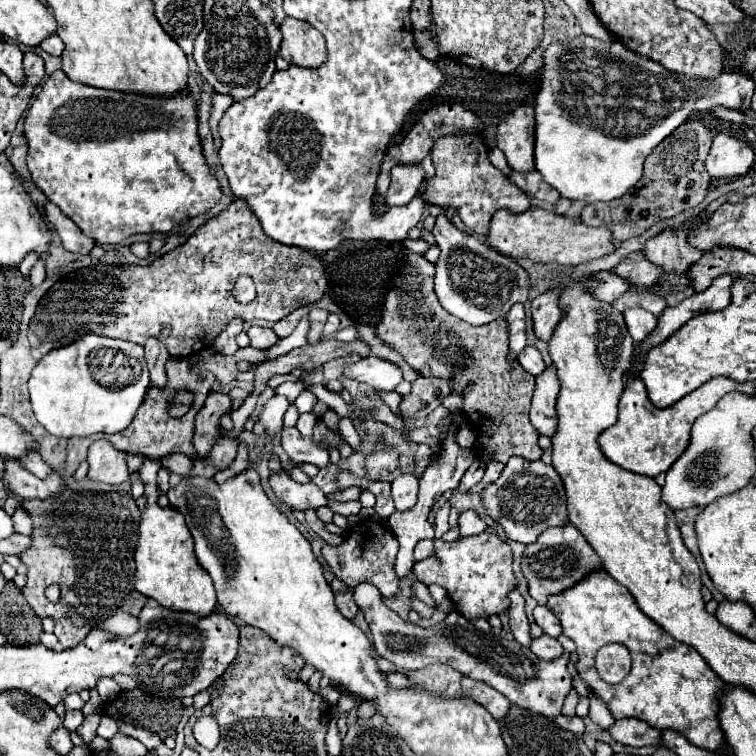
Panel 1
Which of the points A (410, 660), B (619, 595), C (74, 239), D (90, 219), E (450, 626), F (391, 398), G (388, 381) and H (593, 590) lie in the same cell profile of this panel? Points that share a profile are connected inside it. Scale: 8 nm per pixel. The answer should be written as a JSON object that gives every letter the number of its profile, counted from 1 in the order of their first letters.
{"A":1,"B":2,"C":3,"D":4,"E":1,"F":5,"G":6,"H":2}

